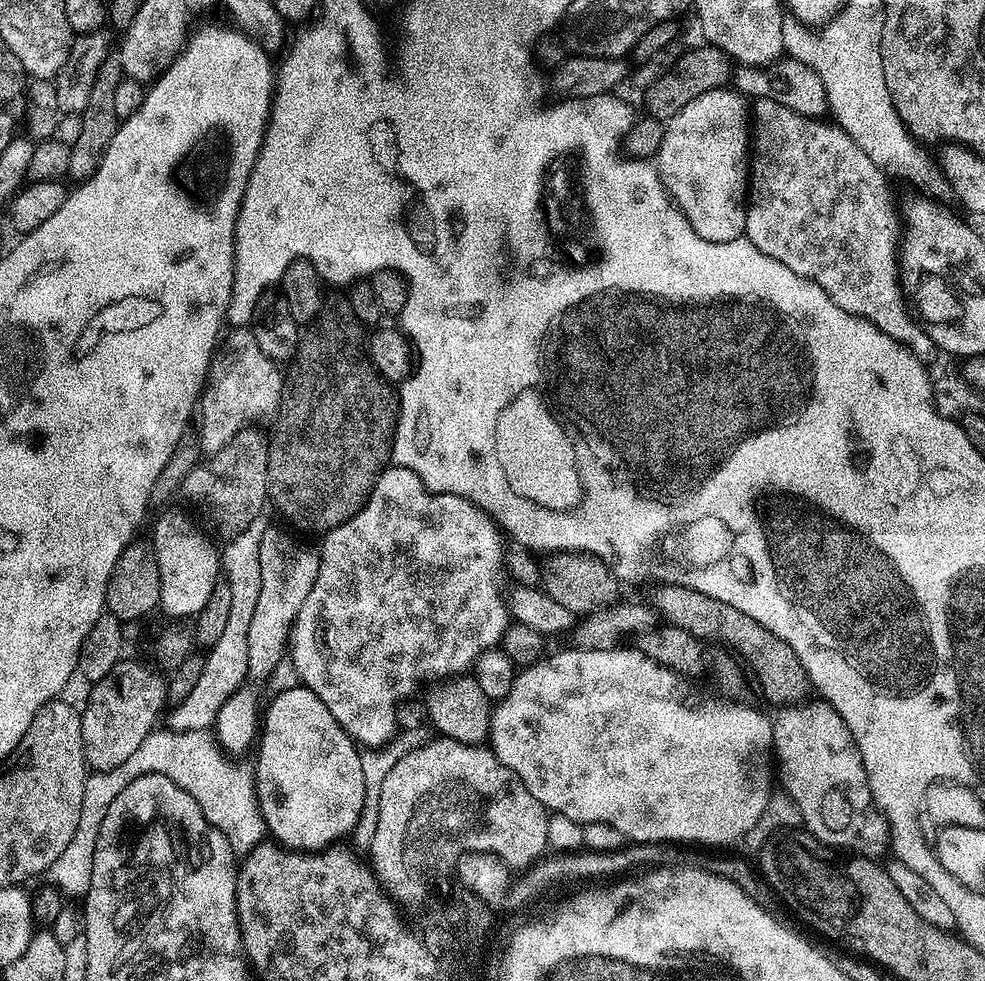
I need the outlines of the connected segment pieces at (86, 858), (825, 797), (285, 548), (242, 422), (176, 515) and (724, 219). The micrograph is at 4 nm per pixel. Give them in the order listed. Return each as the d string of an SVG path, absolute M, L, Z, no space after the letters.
M153 730L138 746L138 750L109 772L93 771L84 780L82 794L82 810L78 818L78 826L70 844L53 862L50 869L51 883L65 897L82 898L90 890L90 874L94 870L94 850L102 830L102 818L106 818L106 810L134 778L142 778L146 774L162 774L170 778L202 810L207 818L221 834L230 842L233 853L248 852L255 844L265 839L266 829L260 813L260 803L256 800L256 782L251 771L243 772L240 768L224 768L226 752L215 739L208 740L209 733L204 730L194 732L173 732L171 730Z
M805 699L781 707L772 720L772 750L778 765L778 780L784 783L783 791L801 811L803 827L824 844L847 850L869 858L879 857L879 852L889 847L890 829L887 819L874 807L870 794L870 782L866 778L866 766L862 766L862 754L838 710L824 699Z
M274 528L261 533L259 573L262 582L247 642L248 675L253 681L268 677L279 664L282 658L281 652L283 648L285 651L285 644L291 635L292 623L296 620L298 610L302 608L302 603L310 594L310 590L313 589L319 565L319 553L314 548L310 549L290 535Z
M236 328L219 341L208 369L208 379L204 391L198 401L198 443L205 453L217 452L241 431L241 429L255 425L255 420L263 416L271 417L279 409L280 395L284 393L284 376L281 369L274 366L274 361L266 354L262 354L262 346L254 338L254 334L247 328Z
M187 511L184 512L168 512L158 517L156 540L152 544L160 575L159 611L172 616L168 618L195 618L202 606L210 602L210 594L222 576L218 548L211 544L213 541L205 535L201 525Z
M731 87L715 88L706 94L698 94L694 102L686 102L674 118L664 124L664 137L654 155L655 171L660 173L672 198L690 226L702 238L715 244L734 242L744 236L748 177L750 175L750 104L745 97Z

